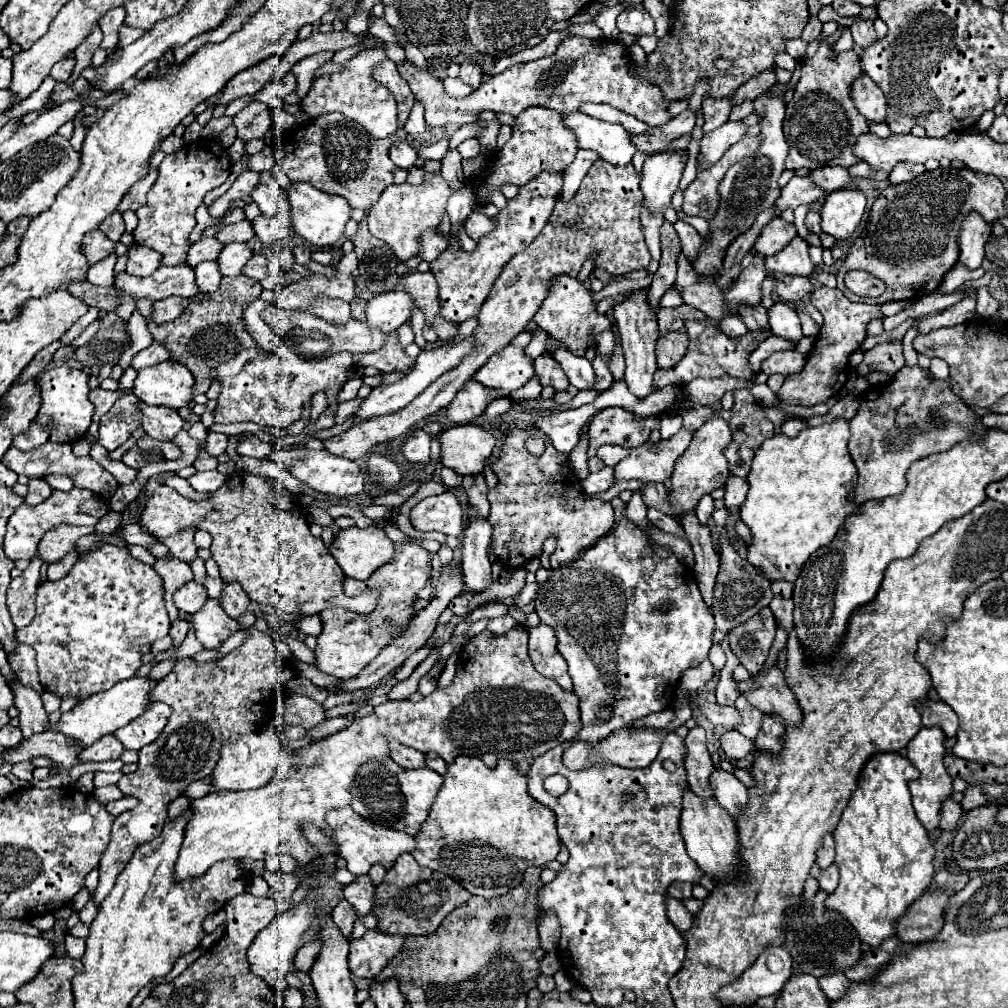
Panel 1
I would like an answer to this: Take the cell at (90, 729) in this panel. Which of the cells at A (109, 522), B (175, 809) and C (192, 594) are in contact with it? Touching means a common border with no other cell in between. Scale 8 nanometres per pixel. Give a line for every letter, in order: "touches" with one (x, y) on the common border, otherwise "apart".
A: apart
B: apart
C: apart

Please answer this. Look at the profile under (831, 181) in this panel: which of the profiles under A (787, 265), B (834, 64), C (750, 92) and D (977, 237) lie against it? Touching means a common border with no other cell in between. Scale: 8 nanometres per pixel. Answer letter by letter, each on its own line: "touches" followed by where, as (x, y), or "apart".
A: apart
B: touches (831, 165)
C: apart
D: apart

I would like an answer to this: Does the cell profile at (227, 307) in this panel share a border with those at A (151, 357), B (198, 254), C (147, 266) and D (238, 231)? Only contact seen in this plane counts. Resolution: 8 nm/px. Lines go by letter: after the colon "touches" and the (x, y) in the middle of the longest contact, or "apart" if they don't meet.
A: touches (164, 346)
B: apart
C: apart
D: apart

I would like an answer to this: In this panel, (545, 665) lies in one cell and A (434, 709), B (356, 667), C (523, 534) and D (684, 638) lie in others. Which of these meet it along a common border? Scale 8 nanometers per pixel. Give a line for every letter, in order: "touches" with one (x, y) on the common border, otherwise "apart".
A: touches (538, 671)
B: apart
C: apart
D: touches (560, 653)

